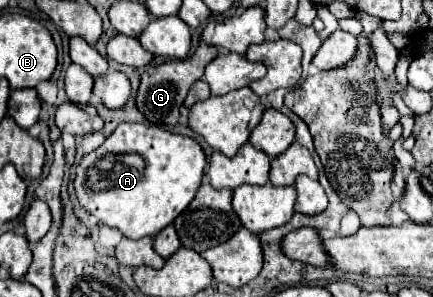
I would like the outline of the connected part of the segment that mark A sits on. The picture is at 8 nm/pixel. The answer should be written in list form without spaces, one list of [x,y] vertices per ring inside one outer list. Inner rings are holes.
[[[121,123],[107,141],[85,155],[77,167],[79,203],[103,225],[117,227],[129,239],[157,235],[195,197],[207,157],[201,145],[157,125]]]

